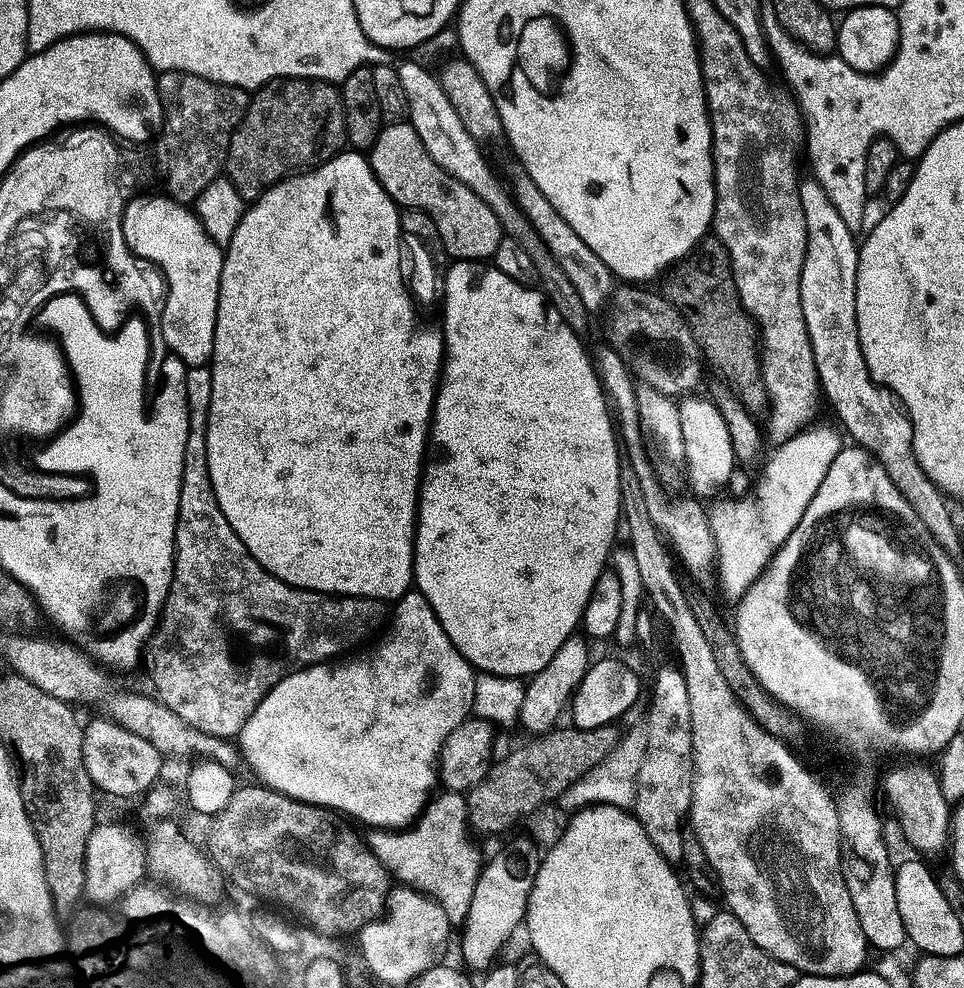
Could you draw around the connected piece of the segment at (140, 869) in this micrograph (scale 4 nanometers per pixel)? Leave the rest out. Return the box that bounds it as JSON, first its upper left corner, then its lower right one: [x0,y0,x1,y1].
[84,823,147,906]

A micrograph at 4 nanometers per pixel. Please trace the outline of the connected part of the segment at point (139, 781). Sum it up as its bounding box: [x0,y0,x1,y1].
[82,718,166,800]

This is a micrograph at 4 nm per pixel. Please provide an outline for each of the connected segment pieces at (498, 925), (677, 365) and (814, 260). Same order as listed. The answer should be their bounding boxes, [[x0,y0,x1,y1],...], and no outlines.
[[460,855,533,971],[607,284,703,399],[800,179,916,477]]

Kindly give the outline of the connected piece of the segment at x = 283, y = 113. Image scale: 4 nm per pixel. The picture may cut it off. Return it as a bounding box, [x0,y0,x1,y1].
[226,80,348,202]

